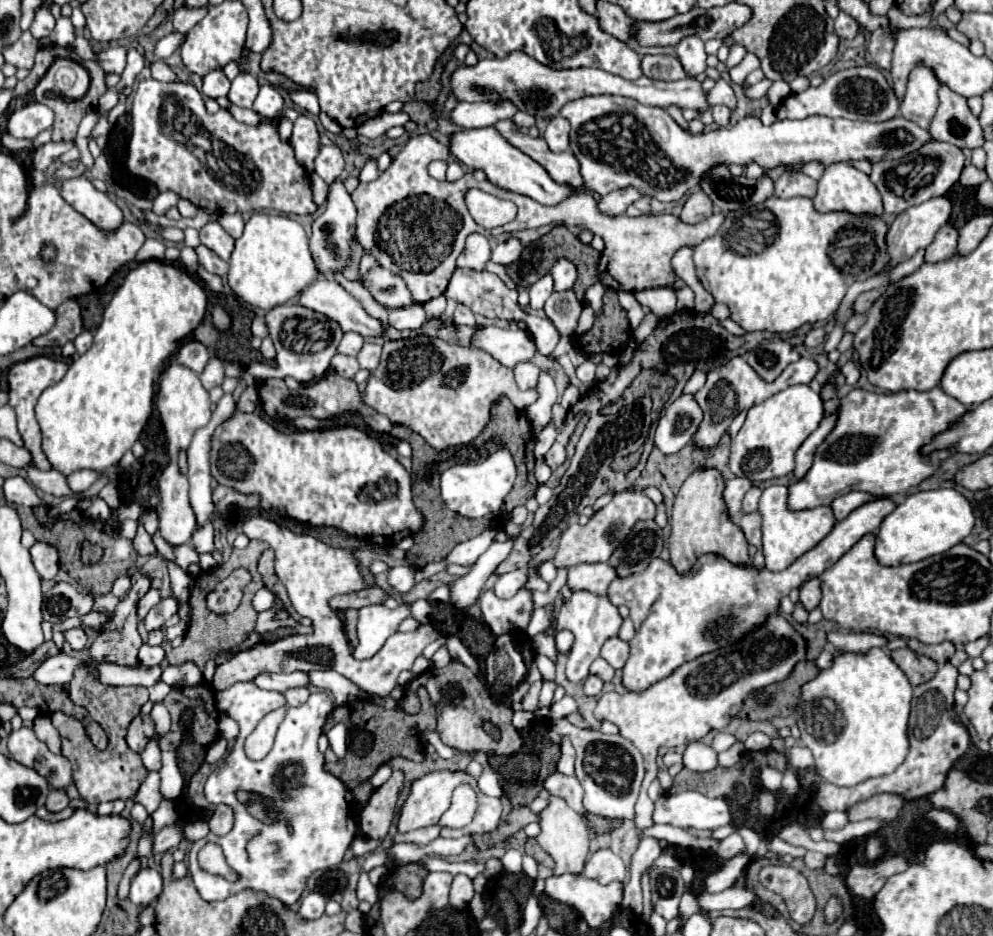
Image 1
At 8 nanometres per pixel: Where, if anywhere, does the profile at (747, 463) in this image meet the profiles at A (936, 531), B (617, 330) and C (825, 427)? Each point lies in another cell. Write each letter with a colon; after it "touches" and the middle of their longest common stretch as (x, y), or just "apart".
A: apart
B: apart
C: touches (803, 442)

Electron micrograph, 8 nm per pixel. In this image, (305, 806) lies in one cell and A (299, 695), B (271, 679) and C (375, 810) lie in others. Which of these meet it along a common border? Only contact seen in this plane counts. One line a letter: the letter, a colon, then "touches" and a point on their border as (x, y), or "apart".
A: touches (297, 705)
B: touches (265, 689)
C: touches (357, 821)

